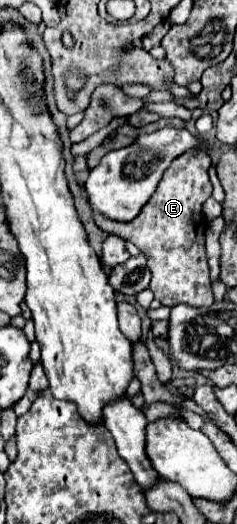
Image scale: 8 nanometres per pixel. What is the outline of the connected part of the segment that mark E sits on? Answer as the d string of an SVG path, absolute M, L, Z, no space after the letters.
M192 149L174 159L162 177L162 189L156 189L150 201L142 207L138 217L132 221L114 223L104 215L94 213L94 221L100 229L116 233L118 237L132 241L146 257L148 269L152 271L150 289L154 297L168 307L186 303L190 307L210 307L212 287L208 279L208 263L204 251L204 231L206 219L202 225L202 203L212 195L212 183L208 177L210 157Z

